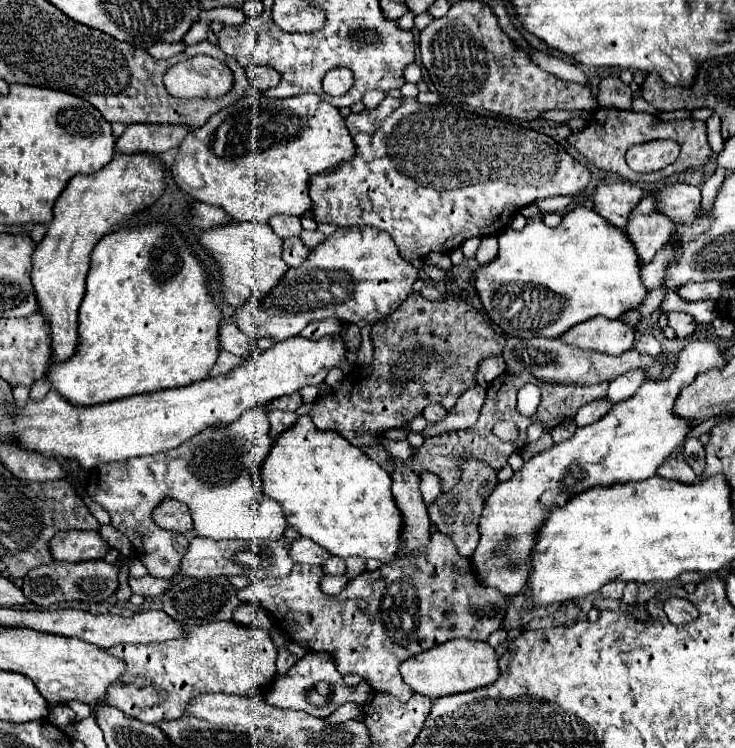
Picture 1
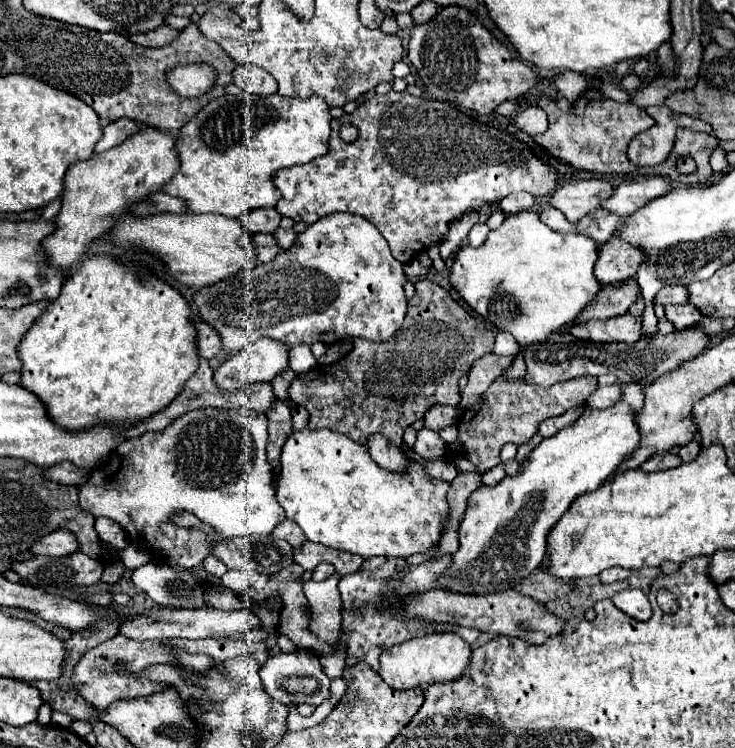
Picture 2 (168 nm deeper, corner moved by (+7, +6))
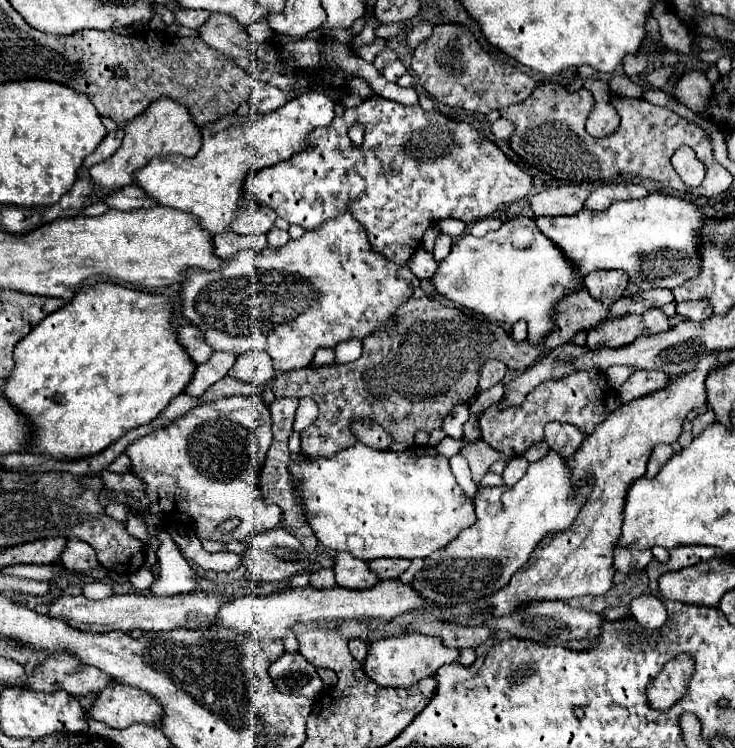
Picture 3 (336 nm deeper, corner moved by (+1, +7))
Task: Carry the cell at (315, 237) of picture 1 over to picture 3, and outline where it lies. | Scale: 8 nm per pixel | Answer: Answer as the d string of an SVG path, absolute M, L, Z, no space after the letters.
M273 228L271 232L267 232L267 246L271 248L279 248L281 244L287 244L287 240L289 240L289 234L285 230Z

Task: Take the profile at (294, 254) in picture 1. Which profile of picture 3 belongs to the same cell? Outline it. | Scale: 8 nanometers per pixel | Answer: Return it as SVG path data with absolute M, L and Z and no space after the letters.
M231 230L215 234L213 236L213 248L215 248L215 256L219 258L231 258L241 250L263 250L267 248L267 240L265 236L243 236L243 234L235 234Z

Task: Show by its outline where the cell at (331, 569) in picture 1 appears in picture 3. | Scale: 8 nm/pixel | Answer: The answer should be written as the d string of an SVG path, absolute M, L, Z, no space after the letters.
M331 568L315 570L315 572L309 576L309 584L315 586L315 588L335 588L335 586L337 586Z

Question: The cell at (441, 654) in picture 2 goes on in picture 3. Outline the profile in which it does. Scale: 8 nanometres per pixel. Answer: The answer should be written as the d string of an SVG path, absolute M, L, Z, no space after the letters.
M411 632L411 634L403 634L403 636L369 642L367 658L363 660L363 672L379 686L407 688L427 676L433 676L443 664L453 664L457 658L459 658L459 650L443 646L439 638Z

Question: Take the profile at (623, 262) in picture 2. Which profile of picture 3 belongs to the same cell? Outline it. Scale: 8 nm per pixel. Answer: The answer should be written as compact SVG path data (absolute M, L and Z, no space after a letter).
M603 270L603 272L593 272L583 280L583 288L595 296L595 300L603 304L613 304L623 296L623 290L627 286L629 278L621 270Z

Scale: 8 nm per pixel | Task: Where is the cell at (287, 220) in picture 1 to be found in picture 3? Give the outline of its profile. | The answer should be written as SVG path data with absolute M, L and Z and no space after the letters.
M247 206L243 214L239 212L239 220L231 224L231 232L237 234L267 234L273 228L277 214L267 206Z

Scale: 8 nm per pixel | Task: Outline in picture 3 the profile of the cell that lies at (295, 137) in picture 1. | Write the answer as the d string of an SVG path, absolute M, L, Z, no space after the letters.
M303 92L295 100L287 102L285 106L281 106L275 112L265 114L265 116L261 116L257 112L251 112L249 116L239 116L239 114L221 116L217 122L211 122L211 124L203 126L203 130L201 130L203 146L201 146L197 156L193 156L193 158L179 156L179 154L157 156L147 166L137 170L133 180L159 206L167 206L167 208L175 208L175 210L181 210L181 212L195 214L197 220L199 220L199 226L203 230L209 230L211 234L225 232L229 228L229 224L235 220L237 212L243 206L251 206L251 202L247 202L243 198L243 186L245 186L247 176L255 170L261 170L261 168L273 166L277 162L289 160L295 152L305 150L307 148L307 134L317 126L327 126L335 116L333 108L335 108L335 102L327 94L323 94L323 92Z

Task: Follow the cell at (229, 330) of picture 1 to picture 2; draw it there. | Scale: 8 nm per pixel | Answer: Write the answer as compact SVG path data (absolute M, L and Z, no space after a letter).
M199 321L195 327L199 331L199 335L197 335L199 337L199 341L197 341L199 355L205 357L205 359L215 357L221 351L221 337L219 337L219 333L215 333L215 329L209 323L205 323L205 321Z

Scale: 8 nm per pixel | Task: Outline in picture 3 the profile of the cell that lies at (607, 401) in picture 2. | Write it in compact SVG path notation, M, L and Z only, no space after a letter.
M637 370L619 390L617 398L621 404L627 404L639 396L647 396L651 392L657 392L659 388L667 386L667 380L671 376L665 372L647 372L647 370Z

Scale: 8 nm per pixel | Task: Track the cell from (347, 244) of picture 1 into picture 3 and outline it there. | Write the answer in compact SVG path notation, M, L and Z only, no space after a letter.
M347 212L335 220L329 220L325 224L321 224L317 230L311 230L311 232L305 232L301 238L297 240L289 240L285 246L281 248L265 248L265 252L255 252L255 250L243 250L239 252L235 258L229 258L227 264L223 264L223 268L219 272L199 272L199 268L189 268L185 272L185 280L183 280L183 286L181 286L181 310L183 310L183 316L195 324L199 330L203 330L205 334L205 342L213 348L213 350L225 350L225 352L233 352L235 356L241 356L245 352L251 352L251 350L263 350L271 356L273 360L273 366L277 372L287 372L287 370L299 370L299 368L307 368L313 360L313 354L317 348L321 346L327 346L327 348L335 348L337 342L343 342L343 340L351 340L351 338L359 338L363 340L365 336L373 334L377 328L385 328L389 322L393 322L393 316L395 316L395 310L405 304L413 290L419 286L419 278L407 268L407 266L397 266L393 262L389 262L387 258L383 258L381 254L375 254L369 246L369 240L367 240L367 234L363 230L363 226Z

